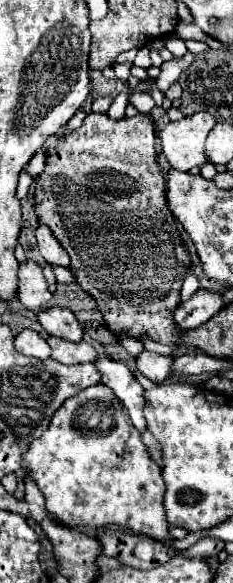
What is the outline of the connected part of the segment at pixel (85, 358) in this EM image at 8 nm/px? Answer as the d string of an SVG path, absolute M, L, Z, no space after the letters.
M48 336L46 342L52 348L52 358L66 366L86 364L96 358L96 350L88 342L70 342L70 340L62 340L56 336Z

